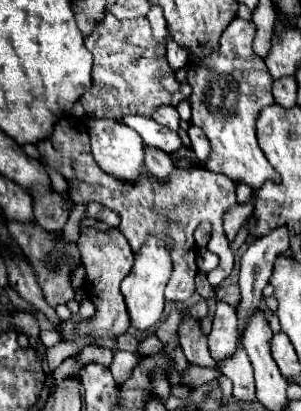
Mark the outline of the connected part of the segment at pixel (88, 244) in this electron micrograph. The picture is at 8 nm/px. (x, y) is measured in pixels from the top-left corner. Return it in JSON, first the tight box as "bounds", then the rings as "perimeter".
{"bounds":[74,227,134,341],"perimeter":[[[82,227],[80,229],[78,249],[82,253],[82,263],[86,267],[86,279],[90,283],[90,301],[94,303],[96,313],[86,323],[80,323],[74,333],[76,333],[76,337],[90,339],[90,341],[96,341],[100,337],[118,339],[130,327],[126,303],[124,303],[124,297],[120,293],[120,283],[132,269],[134,253],[132,253],[126,237],[118,229],[100,231],[94,227]]]}

